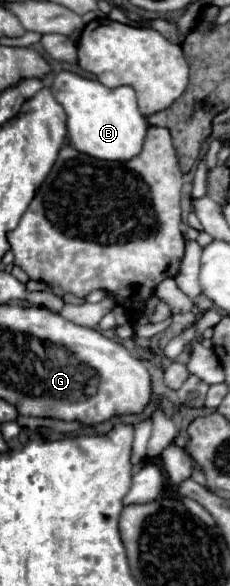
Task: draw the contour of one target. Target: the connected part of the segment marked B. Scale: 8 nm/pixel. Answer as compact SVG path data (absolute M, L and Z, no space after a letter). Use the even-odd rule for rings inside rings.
M62 70L52 82L54 98L64 106L68 116L68 140L78 152L100 160L130 160L140 154L148 130L146 118L140 114L136 94L130 86L106 88L98 80Z

